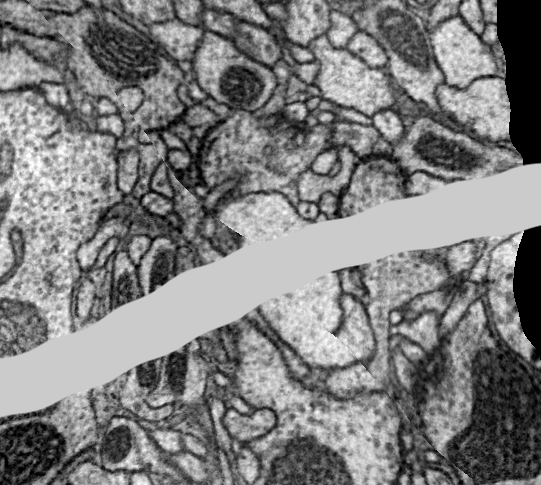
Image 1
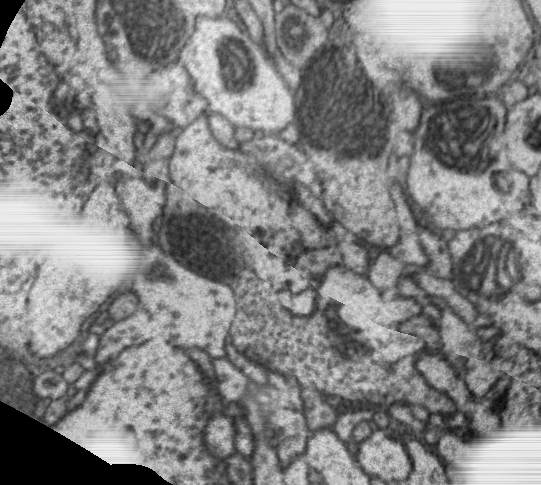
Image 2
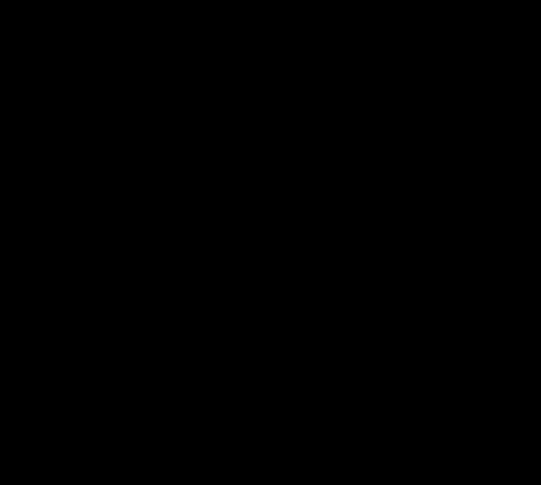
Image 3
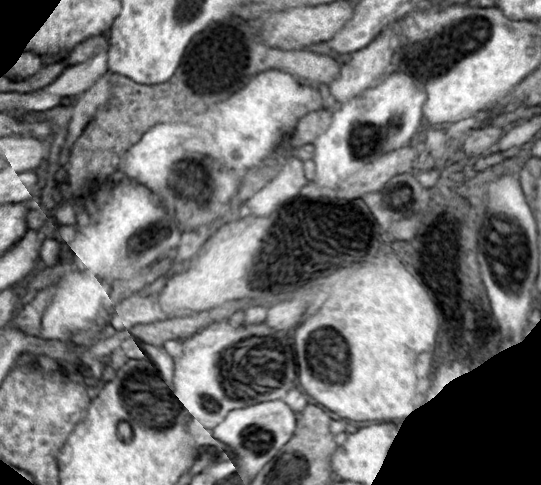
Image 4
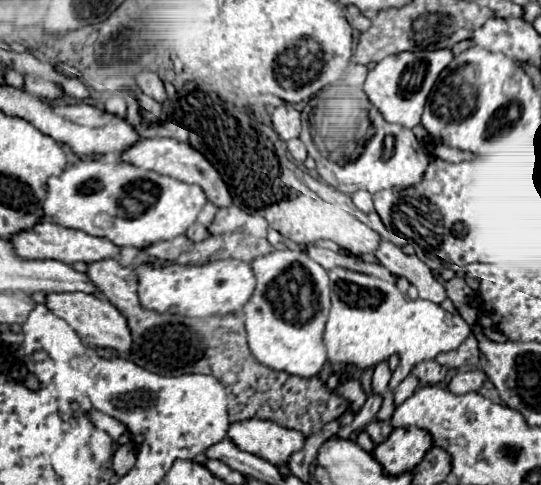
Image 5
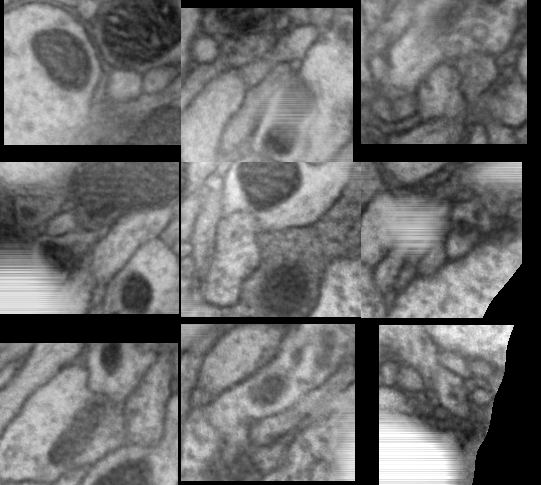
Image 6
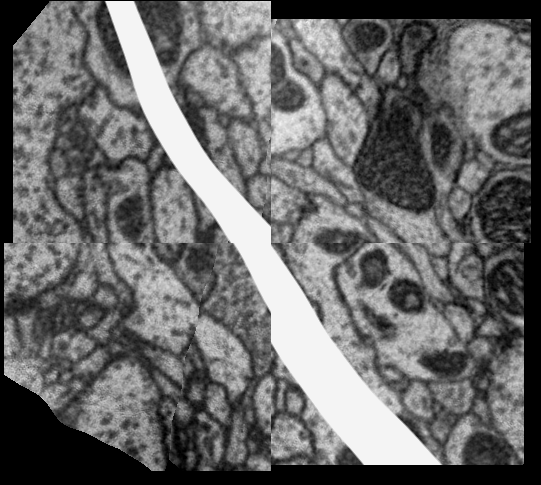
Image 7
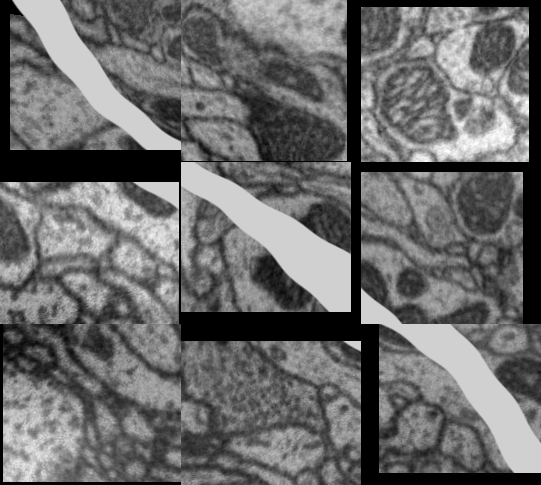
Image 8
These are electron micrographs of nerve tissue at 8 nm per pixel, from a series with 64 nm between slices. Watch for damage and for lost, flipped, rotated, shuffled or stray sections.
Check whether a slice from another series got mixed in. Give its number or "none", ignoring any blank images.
1

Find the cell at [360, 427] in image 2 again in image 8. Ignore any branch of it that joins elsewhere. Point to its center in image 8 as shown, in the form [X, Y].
[405, 390]

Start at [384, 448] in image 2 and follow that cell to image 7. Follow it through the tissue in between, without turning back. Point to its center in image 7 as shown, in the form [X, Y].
[287, 435]

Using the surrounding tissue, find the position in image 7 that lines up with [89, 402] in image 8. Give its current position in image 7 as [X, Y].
[83, 253]

